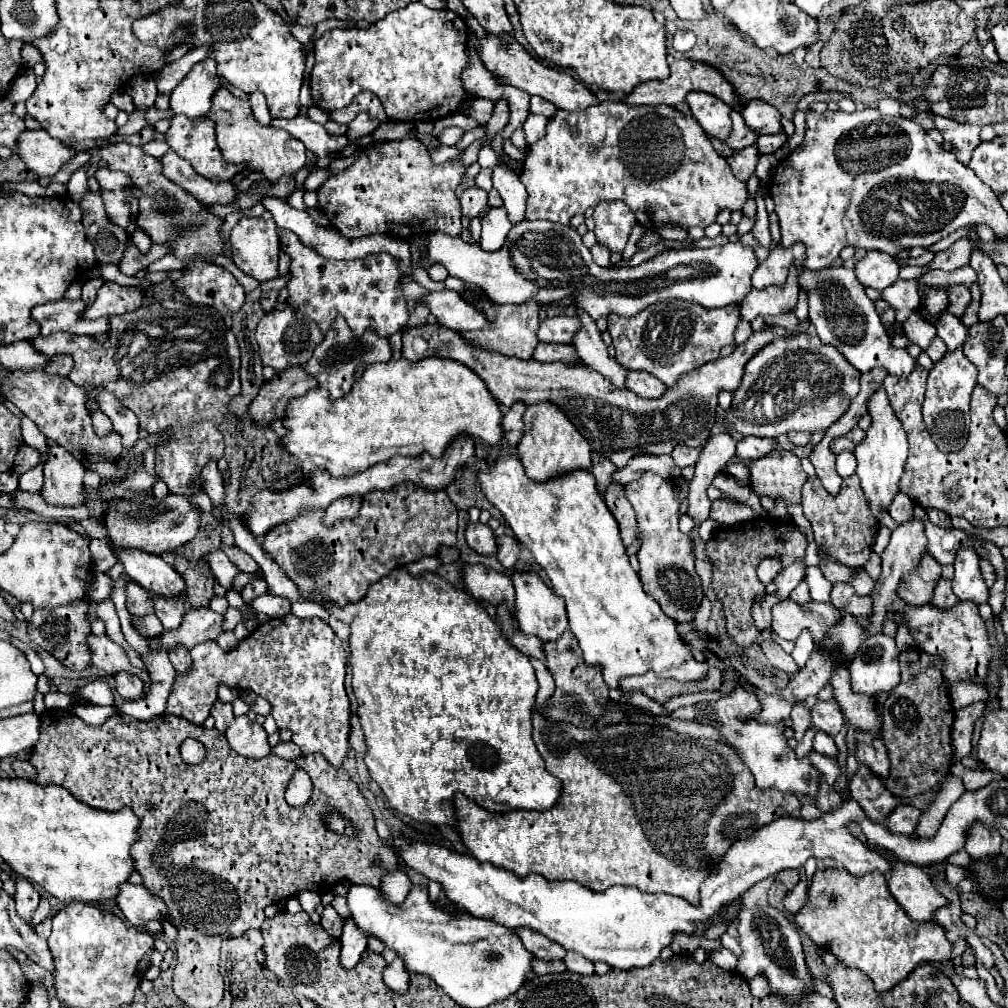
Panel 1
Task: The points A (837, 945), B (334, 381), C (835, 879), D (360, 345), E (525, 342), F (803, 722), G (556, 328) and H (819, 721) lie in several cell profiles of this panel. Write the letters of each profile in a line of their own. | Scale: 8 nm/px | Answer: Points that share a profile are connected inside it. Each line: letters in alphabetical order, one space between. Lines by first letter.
A C
B D
E
F
G
H

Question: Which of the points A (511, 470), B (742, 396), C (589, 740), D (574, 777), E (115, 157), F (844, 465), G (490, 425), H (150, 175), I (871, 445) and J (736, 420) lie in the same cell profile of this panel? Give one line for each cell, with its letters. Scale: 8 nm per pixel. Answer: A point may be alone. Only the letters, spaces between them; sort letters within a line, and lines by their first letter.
A
B J
C D
E H
F
G
I

